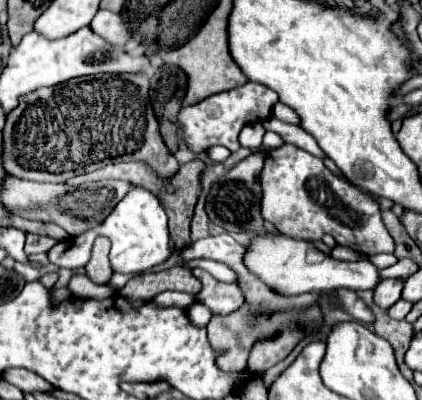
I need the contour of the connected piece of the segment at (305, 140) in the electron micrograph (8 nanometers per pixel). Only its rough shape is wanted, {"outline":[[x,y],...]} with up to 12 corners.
{"outline":[[276,118],[264,120],[266,130],[280,134],[286,144],[304,148],[326,158],[320,146],[300,126],[282,124]]}

